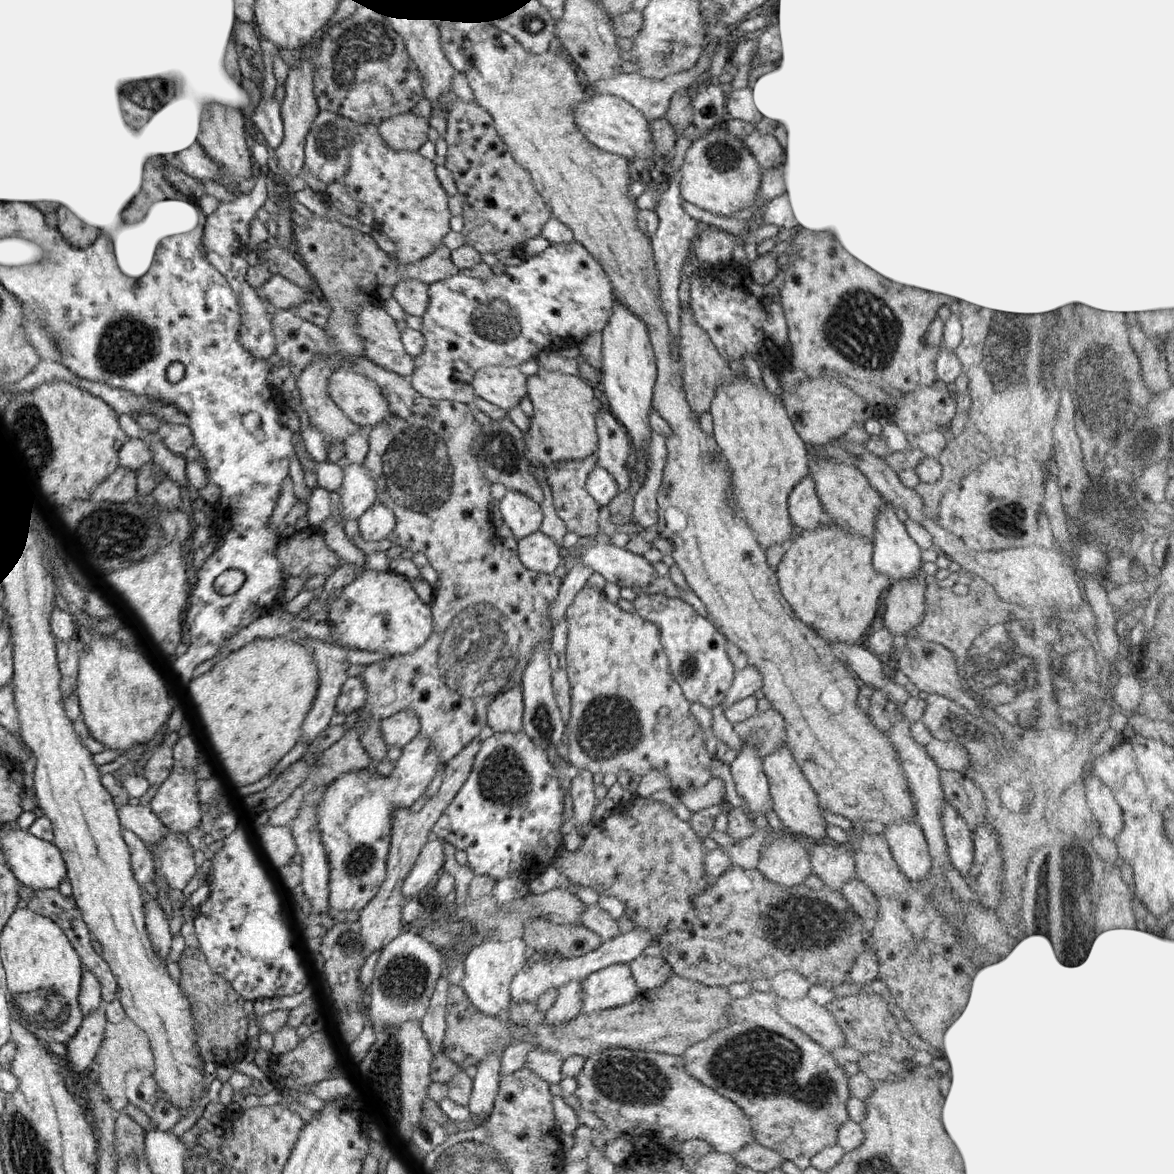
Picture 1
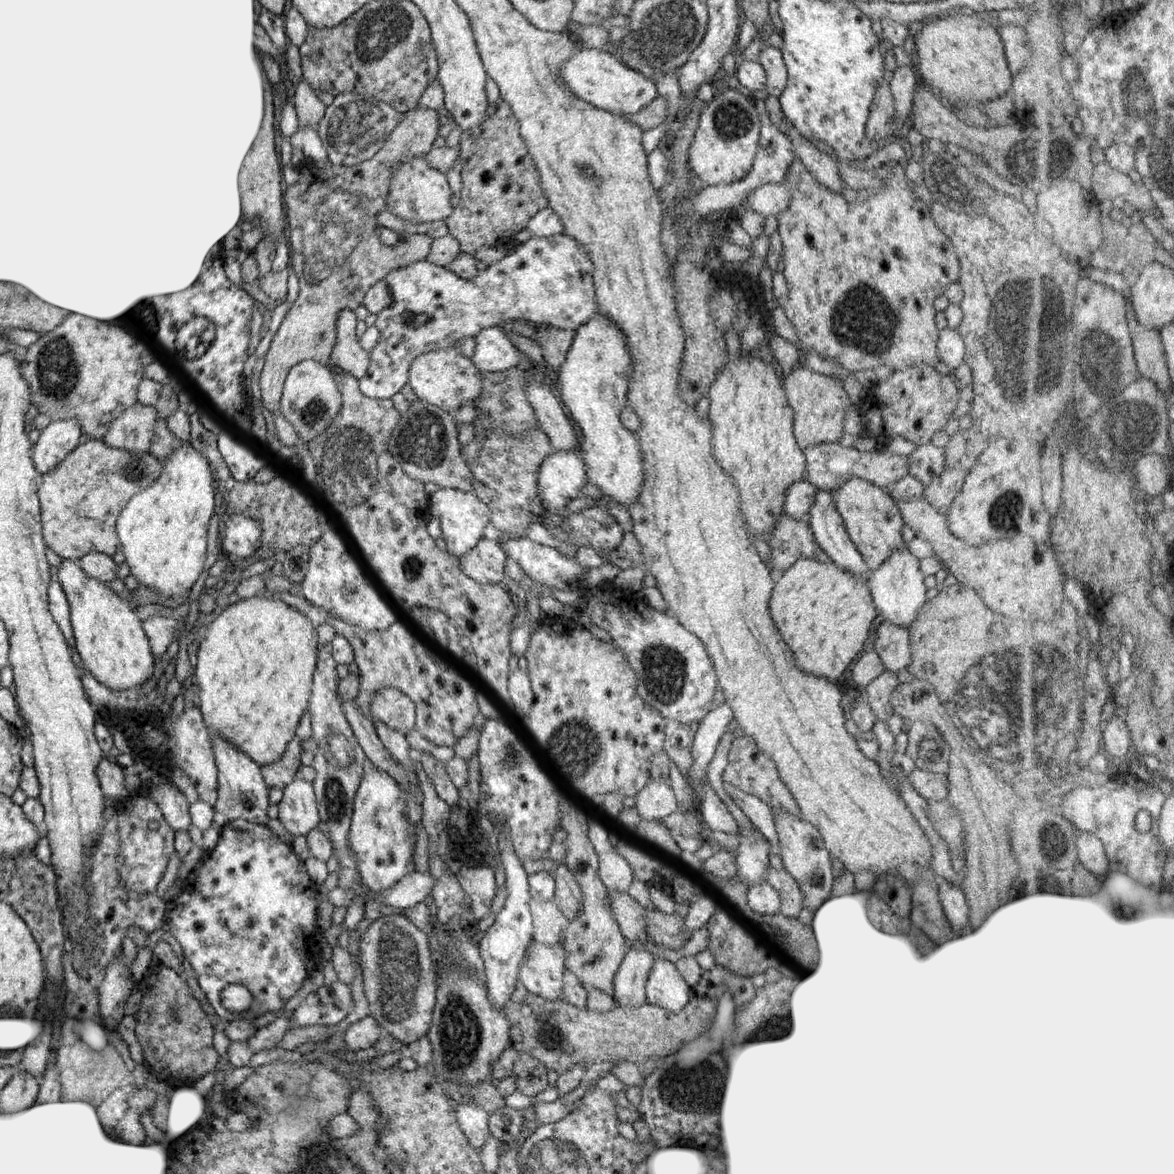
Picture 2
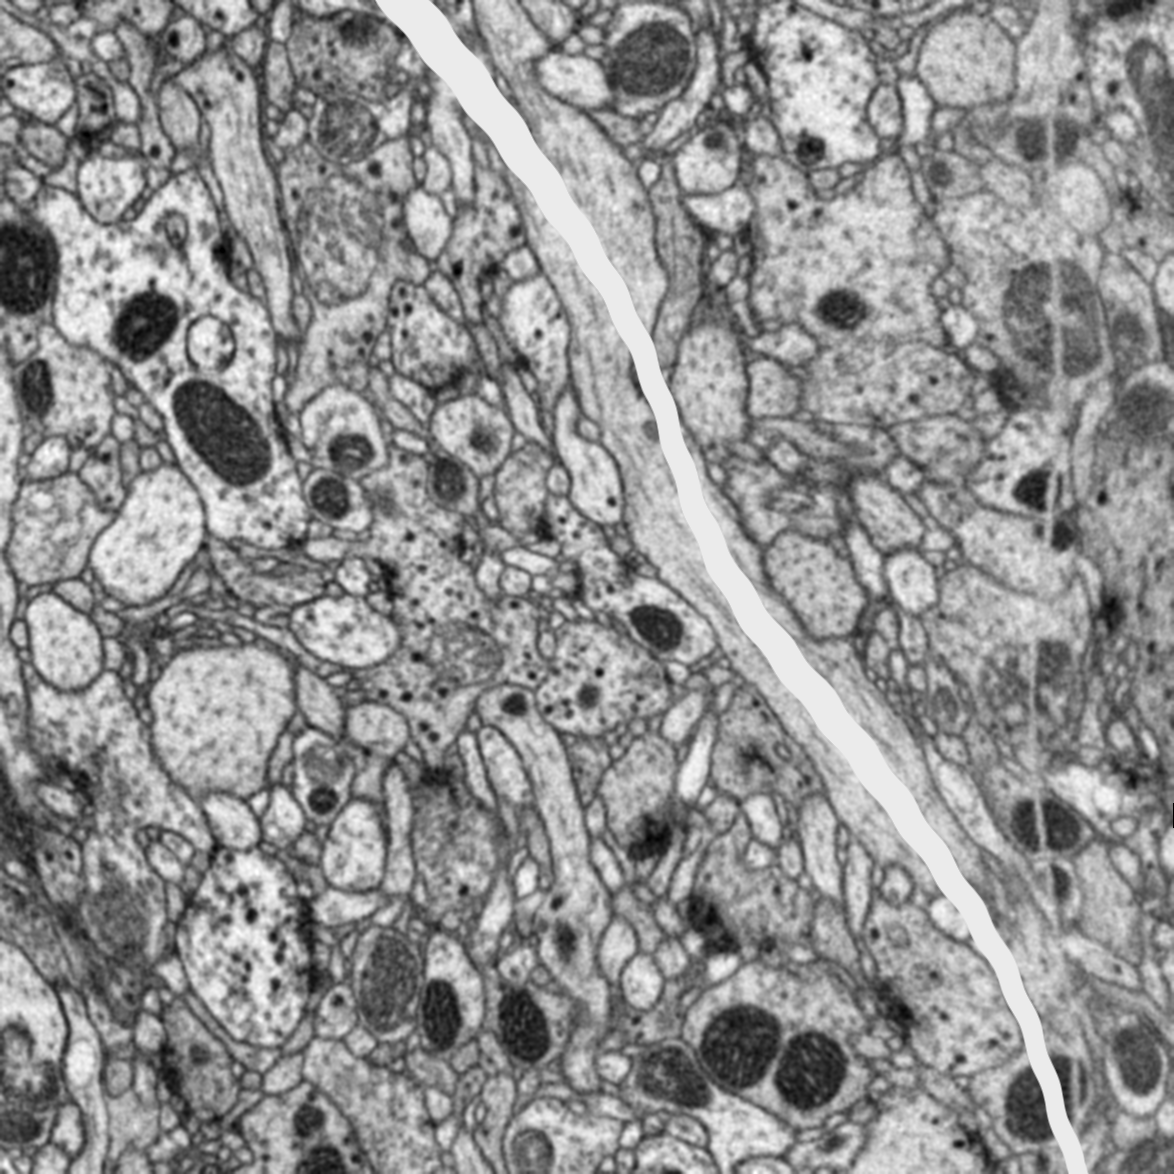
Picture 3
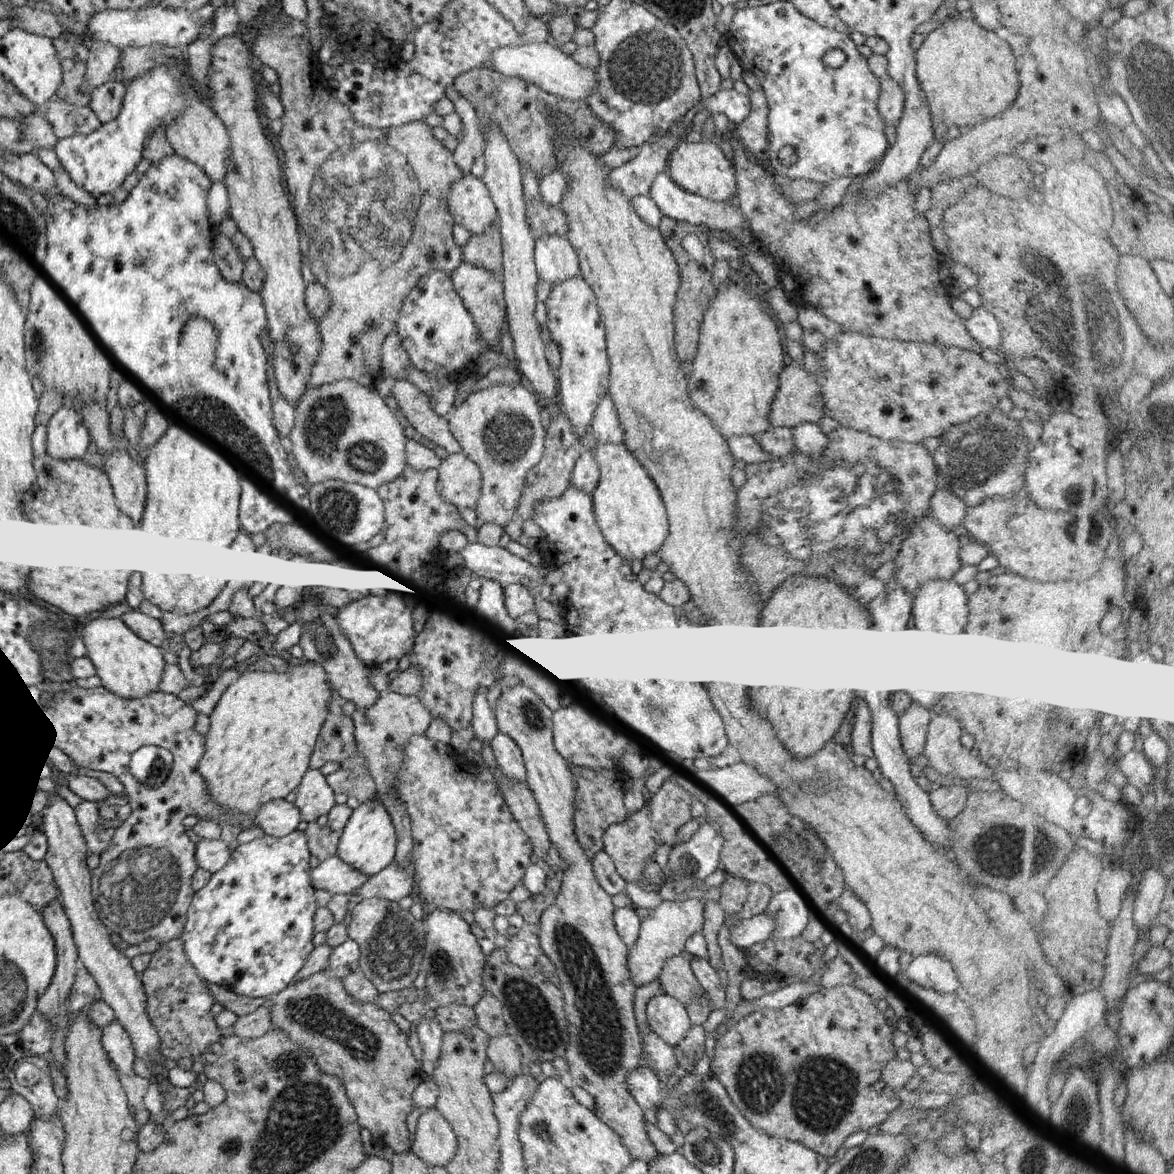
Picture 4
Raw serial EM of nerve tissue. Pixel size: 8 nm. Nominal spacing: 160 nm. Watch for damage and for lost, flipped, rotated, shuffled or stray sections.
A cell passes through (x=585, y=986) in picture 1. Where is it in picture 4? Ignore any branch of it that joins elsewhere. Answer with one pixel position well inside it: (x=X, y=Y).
(x=667, y=1015)

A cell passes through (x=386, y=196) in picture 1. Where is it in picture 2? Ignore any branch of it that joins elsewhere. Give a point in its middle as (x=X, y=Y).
(x=420, y=194)

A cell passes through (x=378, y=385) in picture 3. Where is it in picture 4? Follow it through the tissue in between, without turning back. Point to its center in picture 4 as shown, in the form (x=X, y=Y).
(x=416, y=409)

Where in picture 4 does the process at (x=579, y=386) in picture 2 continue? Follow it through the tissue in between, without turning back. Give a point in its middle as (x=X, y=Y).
(x=627, y=506)

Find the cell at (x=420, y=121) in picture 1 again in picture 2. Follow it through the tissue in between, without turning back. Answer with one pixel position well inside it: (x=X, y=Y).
(x=332, y=236)

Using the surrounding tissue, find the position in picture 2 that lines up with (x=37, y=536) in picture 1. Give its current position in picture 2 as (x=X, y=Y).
(x=12, y=504)

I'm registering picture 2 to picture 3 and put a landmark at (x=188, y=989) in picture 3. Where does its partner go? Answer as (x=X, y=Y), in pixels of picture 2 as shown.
(x=174, y=949)

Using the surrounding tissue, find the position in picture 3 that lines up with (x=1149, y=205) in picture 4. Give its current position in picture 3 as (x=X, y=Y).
(x=1140, y=202)

